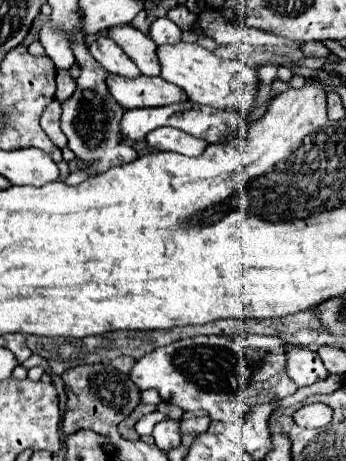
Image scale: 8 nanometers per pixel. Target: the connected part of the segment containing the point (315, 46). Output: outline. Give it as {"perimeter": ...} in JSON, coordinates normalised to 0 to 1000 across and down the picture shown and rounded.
{"perimeter":[[[884,93],[873,111],[884,124],[948,124],[954,119],[954,106],[931,93]]]}

